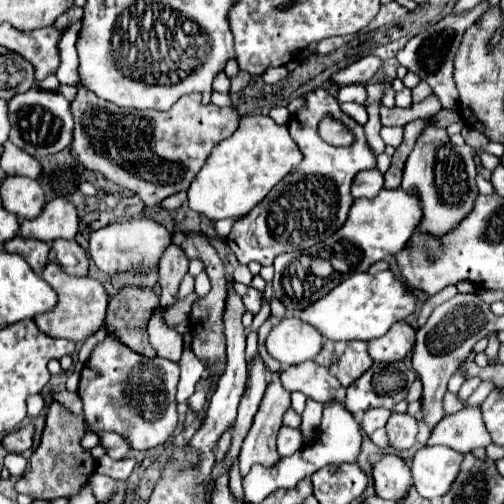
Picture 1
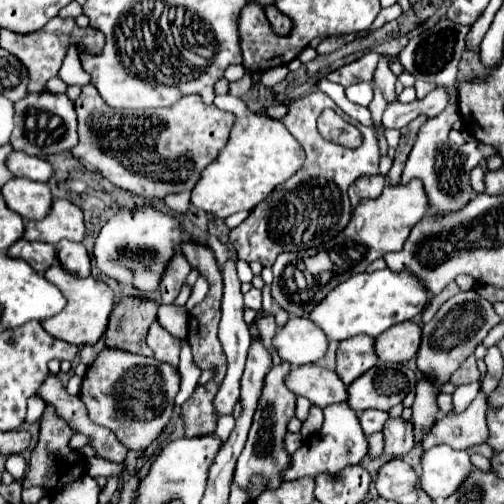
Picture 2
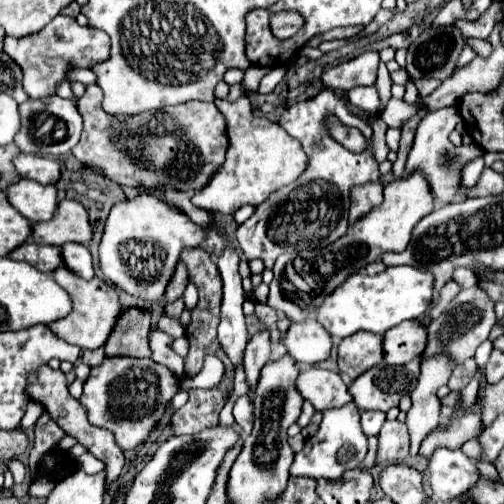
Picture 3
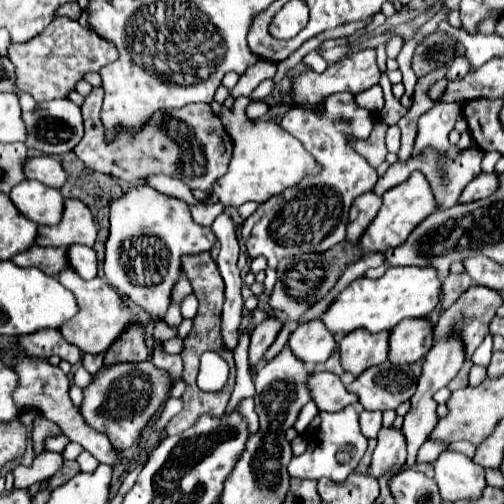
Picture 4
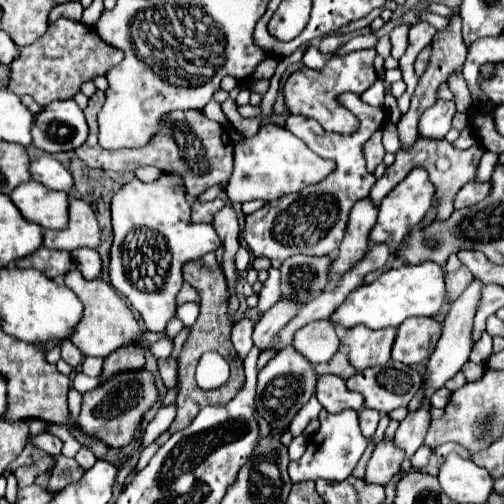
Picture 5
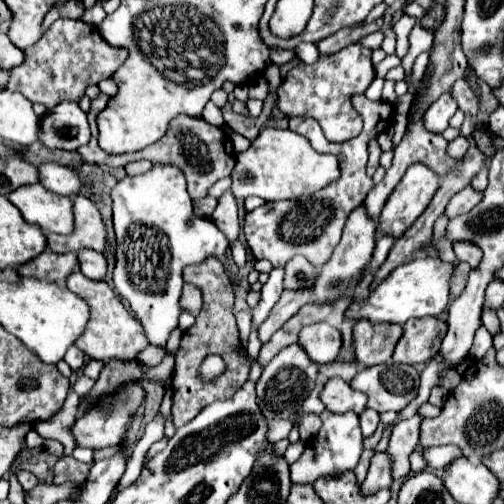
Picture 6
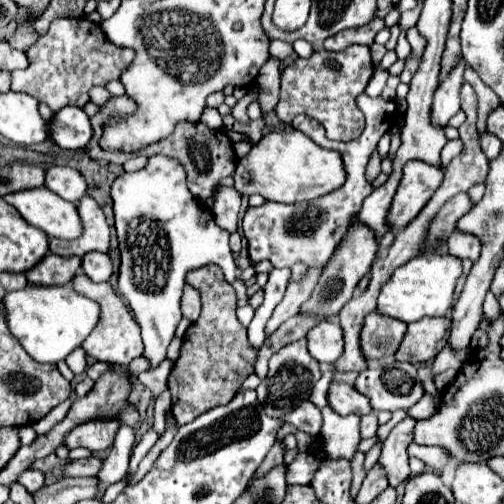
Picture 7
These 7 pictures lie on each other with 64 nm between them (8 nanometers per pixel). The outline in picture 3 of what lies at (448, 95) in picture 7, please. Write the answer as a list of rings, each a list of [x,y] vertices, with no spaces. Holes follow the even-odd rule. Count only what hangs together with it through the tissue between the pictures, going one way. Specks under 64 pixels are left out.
[[[446,106],[446,108],[440,108],[436,112],[428,112],[418,124],[414,146],[408,154],[408,162],[406,162],[406,168],[404,168],[404,174],[402,174],[404,180],[406,180],[414,172],[420,172],[428,180],[432,194],[444,204],[452,204],[452,202],[466,198],[468,188],[464,188],[460,184],[460,172],[464,170],[464,164],[468,164],[468,160],[474,160],[476,156],[484,156],[484,150],[478,144],[454,146],[448,140],[450,132],[454,130],[454,126],[458,122],[460,122],[460,114],[458,114],[456,106]]]

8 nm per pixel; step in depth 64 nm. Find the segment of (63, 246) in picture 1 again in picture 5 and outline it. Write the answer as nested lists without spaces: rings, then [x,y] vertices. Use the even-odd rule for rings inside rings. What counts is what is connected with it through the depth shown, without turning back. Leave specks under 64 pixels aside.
[[[76,248],[76,250],[72,250],[72,260],[88,280],[94,280],[94,278],[100,276],[102,262],[100,262],[100,256],[98,256],[96,250],[92,250],[92,248]]]

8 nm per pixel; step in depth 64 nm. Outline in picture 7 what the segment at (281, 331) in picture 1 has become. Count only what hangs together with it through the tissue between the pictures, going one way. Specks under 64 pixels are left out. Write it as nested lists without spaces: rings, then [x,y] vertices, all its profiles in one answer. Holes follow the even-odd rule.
[[[320,322],[306,334],[308,340],[308,350],[314,360],[320,364],[332,364],[340,358],[344,350],[344,340],[342,340],[342,328],[338,324],[330,322]]]

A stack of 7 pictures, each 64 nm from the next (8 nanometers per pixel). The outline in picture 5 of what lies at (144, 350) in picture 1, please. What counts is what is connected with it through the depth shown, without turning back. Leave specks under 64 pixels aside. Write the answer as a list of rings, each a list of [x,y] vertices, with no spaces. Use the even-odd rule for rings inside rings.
[[[128,344],[128,348],[118,348],[116,352],[112,352],[112,356],[108,356],[104,360],[102,380],[110,378],[122,370],[138,370],[144,366],[144,362],[146,362],[144,352],[138,344]]]

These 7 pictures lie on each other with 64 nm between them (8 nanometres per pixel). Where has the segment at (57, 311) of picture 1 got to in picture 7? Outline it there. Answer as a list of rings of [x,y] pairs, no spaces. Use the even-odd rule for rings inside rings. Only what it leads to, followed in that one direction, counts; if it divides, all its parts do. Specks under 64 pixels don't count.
[[[78,272],[74,276],[74,280],[72,280],[72,288],[100,304],[100,324],[96,324],[94,332],[80,346],[88,356],[92,356],[94,360],[100,360],[100,362],[112,362],[112,364],[128,366],[136,356],[140,356],[144,352],[144,344],[142,344],[138,322],[132,318],[132,314],[124,306],[122,298],[112,290],[112,286],[108,282],[96,284],[84,272]]]

